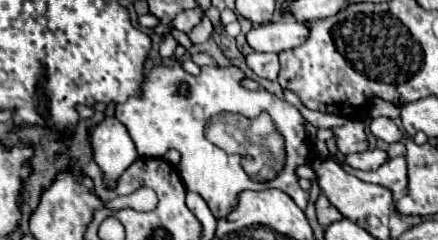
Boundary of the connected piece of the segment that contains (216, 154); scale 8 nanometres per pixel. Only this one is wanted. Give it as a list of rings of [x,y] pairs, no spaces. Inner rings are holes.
[[[154,65],[142,85],[142,95],[130,97],[126,103],[116,105],[116,119],[126,127],[140,157],[162,157],[168,149],[180,151],[182,161],[178,165],[178,173],[180,173],[186,189],[200,193],[204,197],[204,201],[208,203],[210,211],[214,213],[214,217],[224,219],[238,205],[238,195],[242,191],[246,191],[246,189],[264,191],[266,185],[254,185],[254,181],[250,177],[246,177],[246,173],[240,165],[242,159],[238,155],[228,155],[220,147],[210,145],[206,141],[206,137],[204,137],[206,119],[210,119],[212,115],[218,115],[222,111],[240,113],[244,117],[258,117],[258,113],[262,113],[266,109],[286,139],[286,155],[288,155],[286,169],[282,169],[282,173],[274,181],[270,181],[270,185],[276,189],[282,189],[284,193],[290,193],[290,197],[296,201],[296,205],[305,211],[308,204],[308,193],[302,191],[298,185],[296,167],[300,163],[312,163],[316,159],[314,147],[304,131],[306,119],[302,117],[300,109],[296,109],[288,101],[276,97],[274,93],[266,91],[264,87],[260,87],[256,91],[246,89],[242,85],[244,77],[246,77],[244,71],[234,65],[228,65],[228,67],[200,65],[198,75],[190,75],[190,73],[182,71],[182,67],[178,67],[178,65]],[[182,81],[186,81],[190,85],[188,95],[176,93],[176,85]]]

